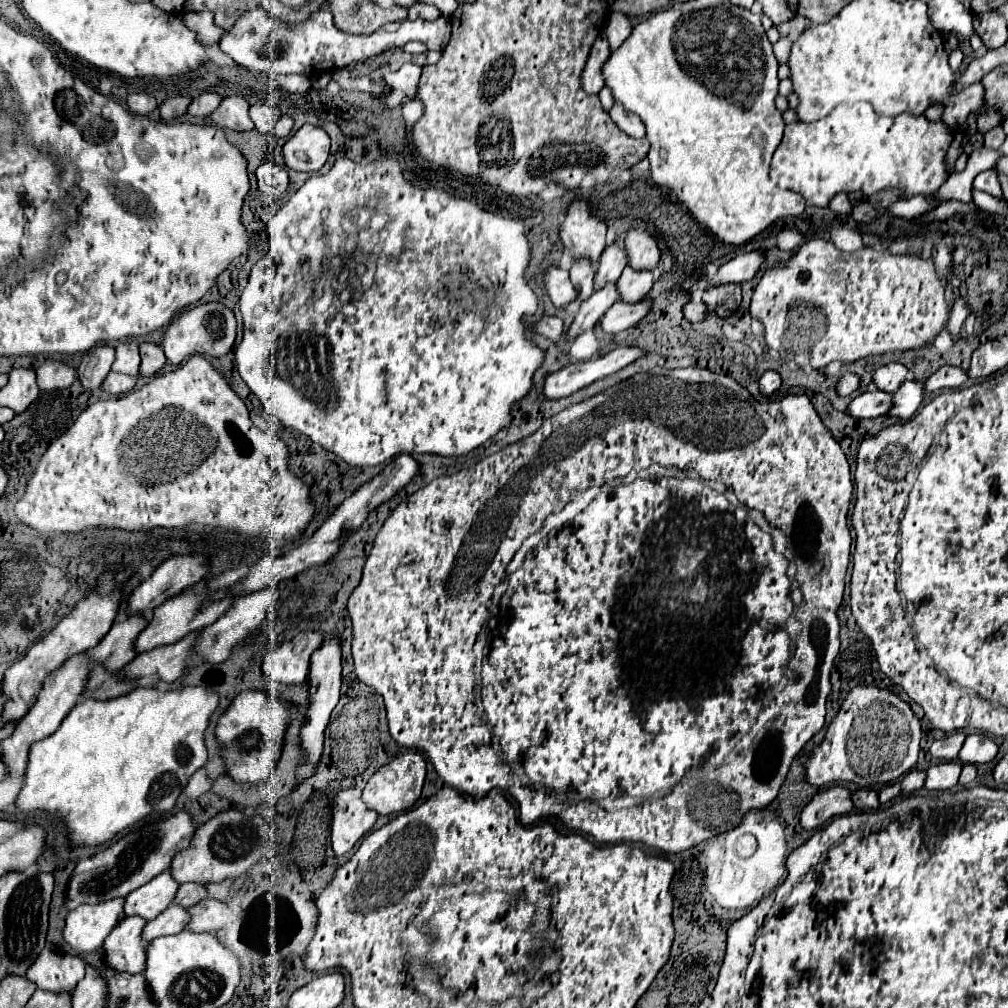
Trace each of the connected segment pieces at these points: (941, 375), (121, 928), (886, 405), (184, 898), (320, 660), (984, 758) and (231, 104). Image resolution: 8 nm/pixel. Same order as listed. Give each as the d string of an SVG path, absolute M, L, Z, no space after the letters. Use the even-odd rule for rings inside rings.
M943 366L939 368L931 378L927 378L925 388L927 392L935 392L935 390L943 390L943 388L959 388L961 384L967 382L967 372L959 366Z
M129 916L119 922L119 926L107 936L105 962L117 972L143 972L147 962L147 942L143 940L143 928L147 926L145 918Z
M883 390L863 392L849 404L849 414L855 418L877 418L889 414L893 406L893 394Z
M189 882L189 884L181 884L179 890L177 890L177 898L175 898L175 904L179 906L185 906L185 908L191 908L195 906L197 902L205 900L209 894L207 894L207 888L203 884L195 884L195 882Z
M329 636L323 640L323 644L315 650L315 654L311 656L311 670L309 670L309 686L311 686L311 706L309 706L309 722L305 724L305 728L301 730L301 740L303 740L303 756L305 762L301 764L301 768L297 770L297 780L303 780L307 776L313 774L319 756L321 756L321 748L323 748L323 732L325 726L329 722L329 714L335 708L335 704L339 702L339 686L341 686L341 638L339 636Z
M969 734L959 752L959 760L963 764L983 764L991 762L995 756L997 756L997 744L983 734Z
M241 96L223 98L219 108L209 118L219 128L227 128L227 130L253 130L253 122L249 118L249 104Z

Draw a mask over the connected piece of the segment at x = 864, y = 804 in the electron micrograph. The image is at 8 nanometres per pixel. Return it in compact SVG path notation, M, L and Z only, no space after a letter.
M855 790L853 792L853 804L857 810L877 810L881 804L879 804L879 794L875 790Z

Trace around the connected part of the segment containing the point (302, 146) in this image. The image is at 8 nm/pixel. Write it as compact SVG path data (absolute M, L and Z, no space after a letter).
M313 124L301 126L285 144L283 158L287 168L299 172L319 172L329 156L329 134Z

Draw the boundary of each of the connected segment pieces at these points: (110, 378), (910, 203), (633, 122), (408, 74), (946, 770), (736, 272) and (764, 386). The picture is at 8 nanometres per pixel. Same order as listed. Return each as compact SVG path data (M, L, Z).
M109 372L105 382L101 384L101 388L109 394L115 394L115 396L121 396L121 394L127 394L135 388L137 384L137 378L133 376L127 376L127 374L119 374L119 372Z
M915 196L911 200L901 200L901 202L893 202L887 212L891 212L893 216L899 216L899 218L915 218L923 212L929 212L933 206L927 204L927 200L923 196Z
M613 104L611 108L611 120L623 130L627 132L629 136L633 138L645 138L645 124L641 122L641 118L637 114L631 114L631 112L625 112L623 106L617 106Z
M407 62L397 72L385 72L385 82L393 90L401 90L405 96L413 98L415 90L417 90L419 76L421 76L421 66Z
M959 762L935 764L935 766L931 766L927 770L925 788L927 790L949 790L949 788L953 788L957 784L959 772L961 772L961 764Z
M753 250L741 256L735 256L733 260L729 260L727 264L723 264L717 274L713 284L743 284L749 282L761 268L761 264L765 262L765 252L763 250Z
M769 370L769 372L765 372L765 374L759 378L759 390L761 390L761 394L765 394L765 396L771 396L775 390L779 390L779 386L781 386L781 376L779 376L779 372Z

